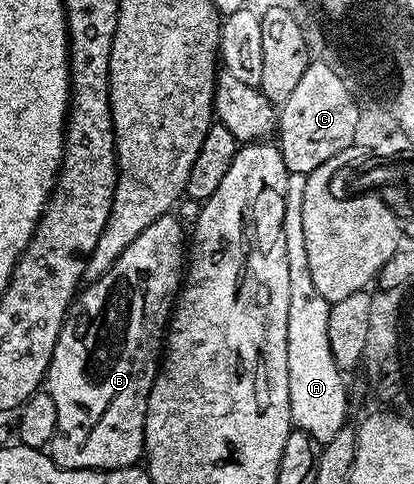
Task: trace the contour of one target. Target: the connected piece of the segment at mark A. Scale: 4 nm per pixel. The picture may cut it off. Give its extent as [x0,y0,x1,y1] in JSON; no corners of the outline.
[283,174,349,444]

